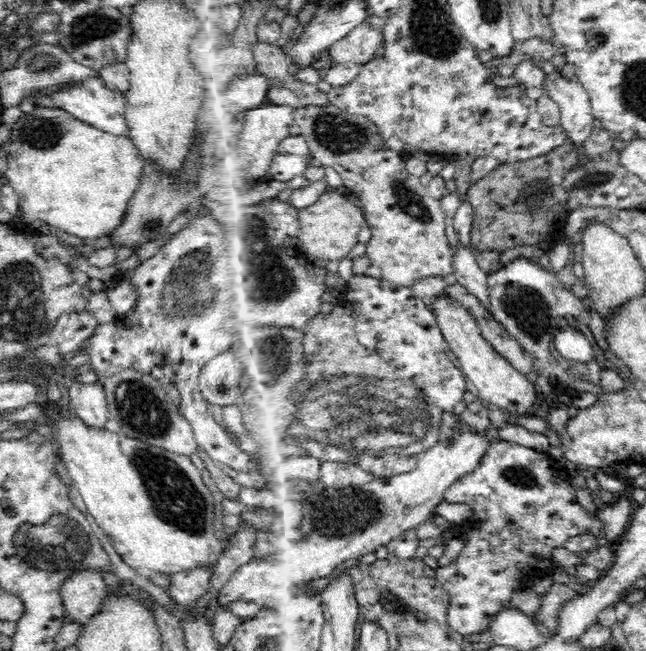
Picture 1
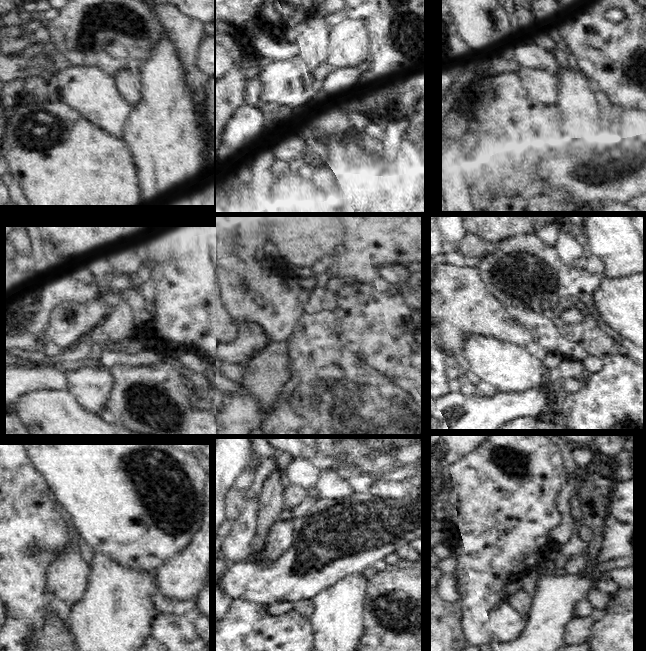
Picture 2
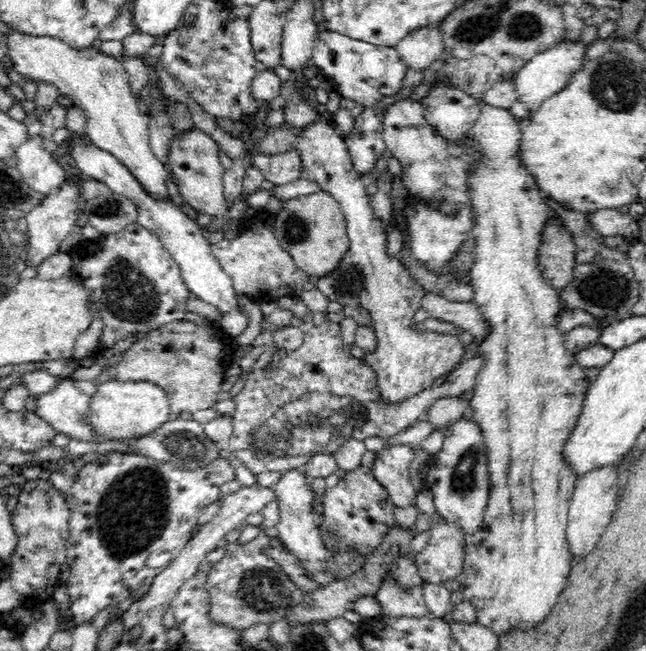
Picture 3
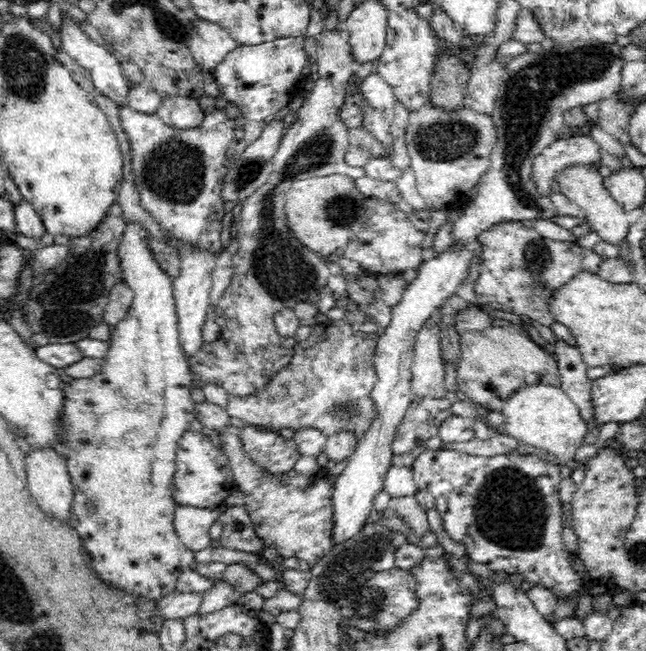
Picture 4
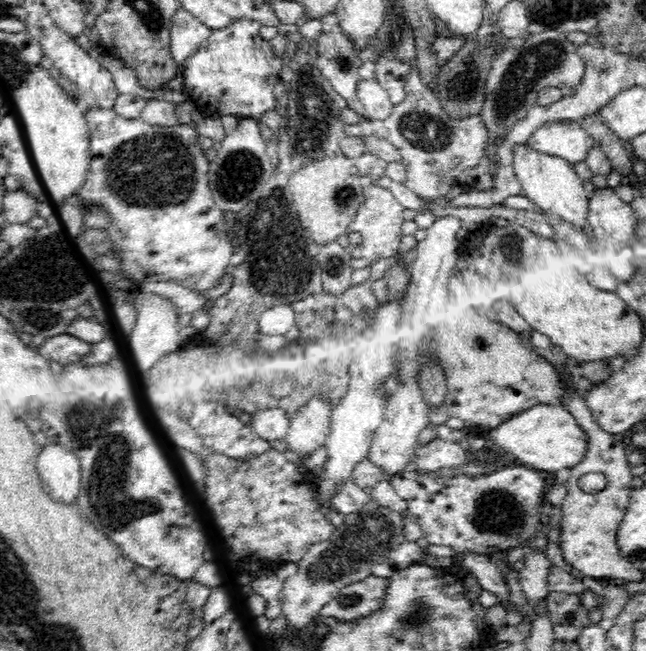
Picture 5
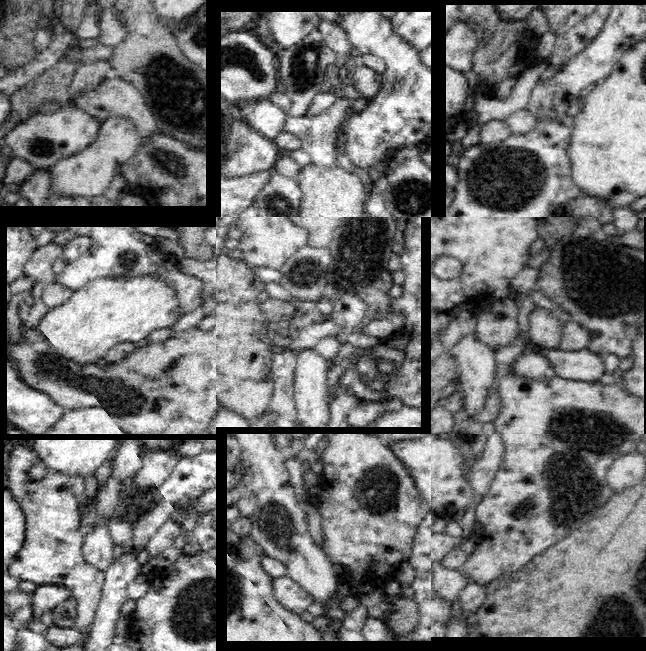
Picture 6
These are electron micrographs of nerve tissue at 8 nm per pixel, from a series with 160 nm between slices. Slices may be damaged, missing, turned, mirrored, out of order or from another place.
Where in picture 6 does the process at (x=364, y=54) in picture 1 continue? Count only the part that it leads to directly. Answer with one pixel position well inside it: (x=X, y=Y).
(x=292, y=18)

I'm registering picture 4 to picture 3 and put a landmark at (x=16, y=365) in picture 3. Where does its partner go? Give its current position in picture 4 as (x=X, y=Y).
(x=644, y=370)

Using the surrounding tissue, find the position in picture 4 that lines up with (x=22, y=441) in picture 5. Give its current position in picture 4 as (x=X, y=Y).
(x=2, y=442)

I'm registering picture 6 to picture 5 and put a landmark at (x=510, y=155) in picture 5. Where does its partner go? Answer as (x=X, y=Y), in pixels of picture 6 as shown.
(x=118, y=157)

